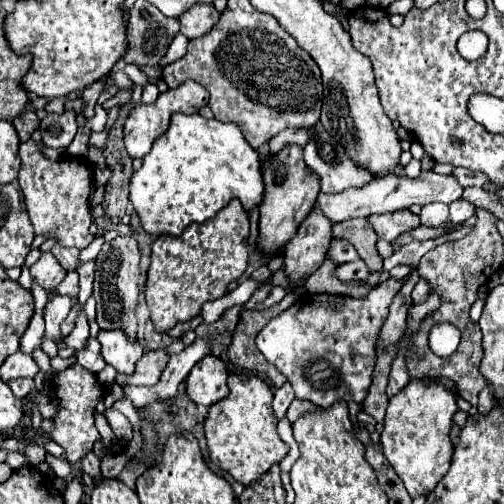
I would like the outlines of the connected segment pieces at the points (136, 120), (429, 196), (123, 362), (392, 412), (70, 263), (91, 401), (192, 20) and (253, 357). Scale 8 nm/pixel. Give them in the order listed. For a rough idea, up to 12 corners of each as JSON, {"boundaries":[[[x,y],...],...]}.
{"boundaries":[[[195,80],[139,104],[125,122],[131,158],[149,154],[171,114],[197,114],[209,92]],[[387,174],[365,188],[319,194],[331,222],[459,200],[453,176]],[[101,330],[103,358],[119,374],[133,374],[143,356],[121,330]],[[411,380],[381,446],[411,498],[449,470],[455,396]],[[51,248],[63,268],[73,270],[79,266],[79,250]],[[73,364],[53,378],[59,410],[47,436],[79,462],[99,440],[103,388]],[[195,4],[179,16],[181,34],[203,36],[221,14],[213,4]],[[289,292],[267,310],[239,314],[227,356],[235,366],[263,372],[275,388],[287,378],[263,358],[255,336],[293,302]]]}

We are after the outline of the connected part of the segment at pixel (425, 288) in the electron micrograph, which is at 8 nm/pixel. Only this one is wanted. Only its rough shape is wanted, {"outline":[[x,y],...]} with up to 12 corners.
{"outline":[[420,278],[411,294],[413,304],[427,300],[430,285]]}

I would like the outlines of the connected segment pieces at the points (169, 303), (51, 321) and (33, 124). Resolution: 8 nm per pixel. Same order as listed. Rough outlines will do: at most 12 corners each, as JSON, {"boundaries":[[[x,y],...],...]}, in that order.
{"boundaries":[[[249,216],[153,242],[145,302],[157,332],[195,318],[247,268]],[[53,294],[43,308],[45,336],[61,342],[59,324],[67,318],[73,298]],[[31,108],[13,120],[19,140],[31,138],[39,118]]]}

